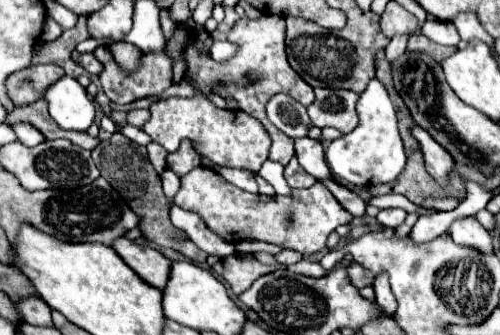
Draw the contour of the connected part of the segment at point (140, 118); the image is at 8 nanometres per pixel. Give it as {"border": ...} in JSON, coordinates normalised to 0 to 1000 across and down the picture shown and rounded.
{"border":[[[274,325],[274,331],[258,331],[254,337],[254,367],[266,373],[266,379],[286,379],[294,361],[298,361],[302,337],[298,325]]]}

